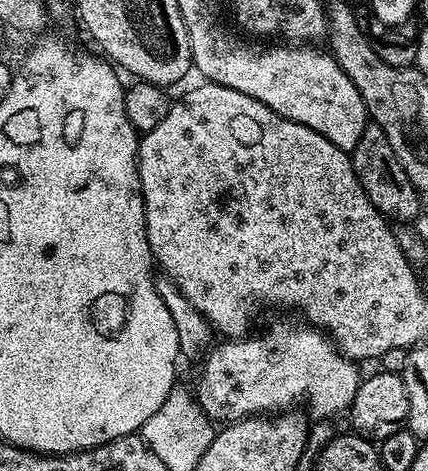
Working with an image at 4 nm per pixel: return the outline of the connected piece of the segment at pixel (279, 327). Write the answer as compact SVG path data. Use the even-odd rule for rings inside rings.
M282 316L286 317L272 322L263 333L255 332L237 339L219 340L219 345L215 344L205 354L207 357L202 365L202 374L198 377L196 400L212 422L233 423L259 415L278 415L283 411L293 410L297 401L306 401L305 412L314 419L334 419L337 418L337 413L345 414L349 410L358 390L359 366L345 357L321 329L315 329L305 320L293 321L290 318L293 316Z

